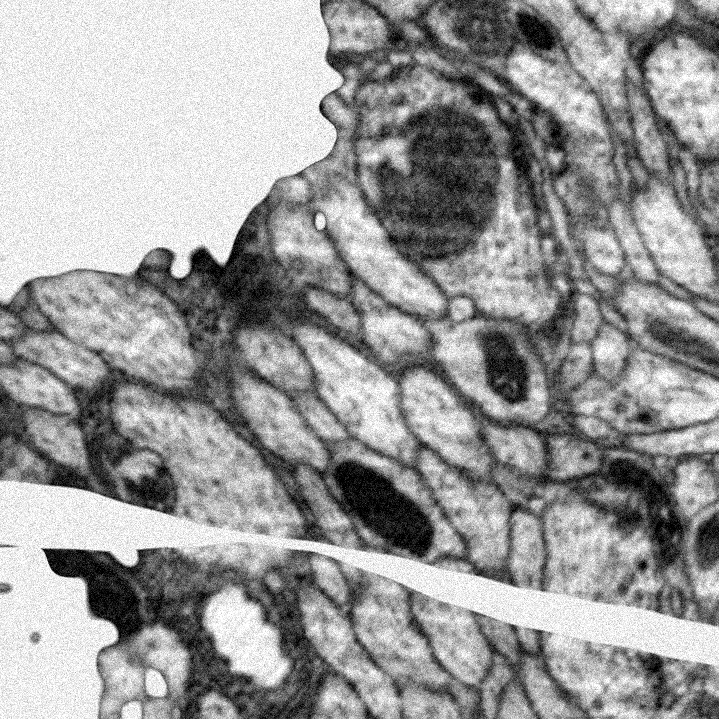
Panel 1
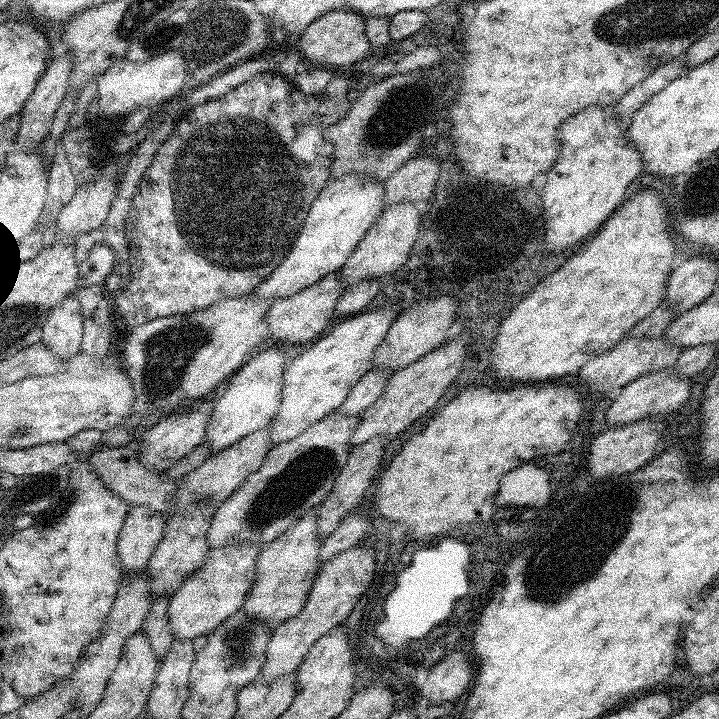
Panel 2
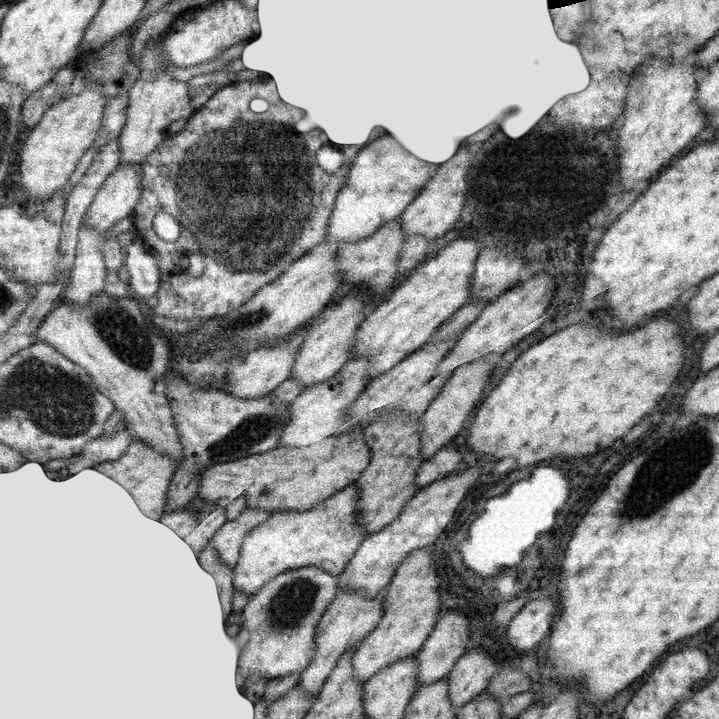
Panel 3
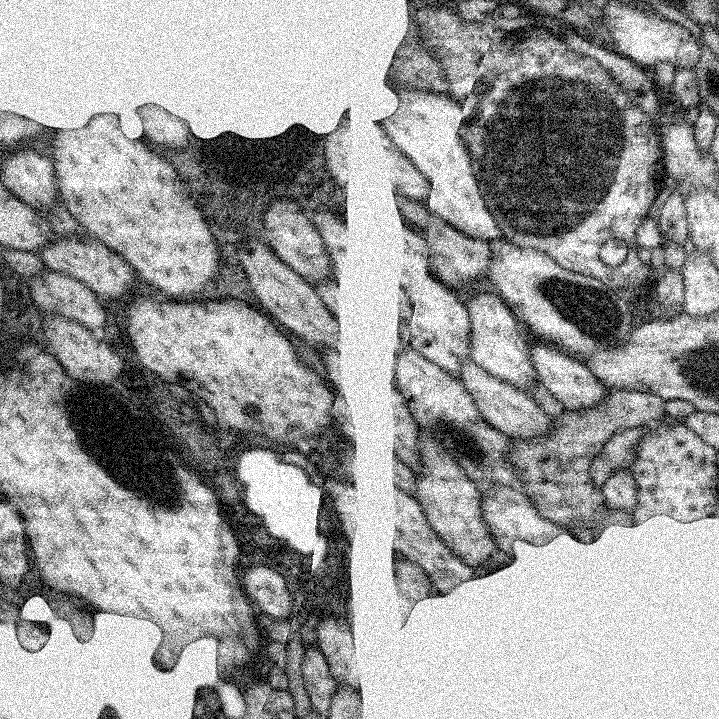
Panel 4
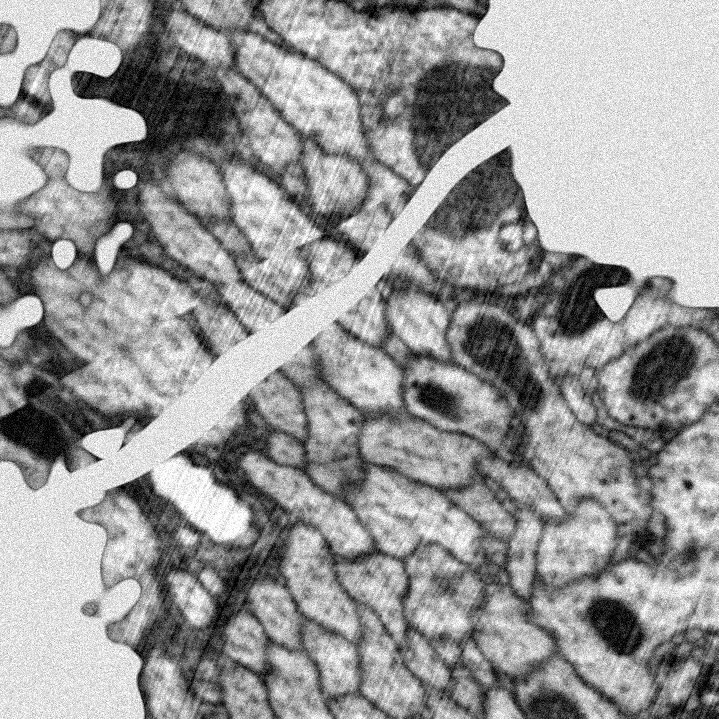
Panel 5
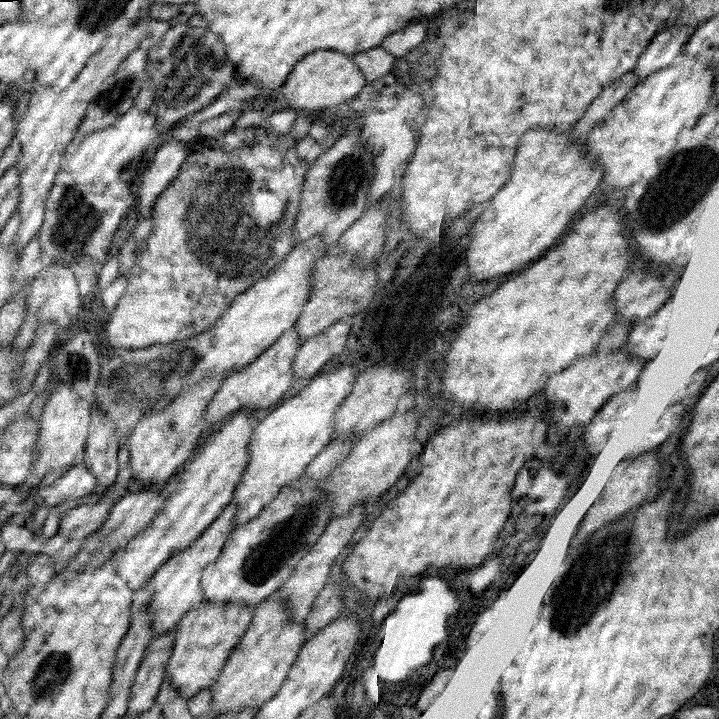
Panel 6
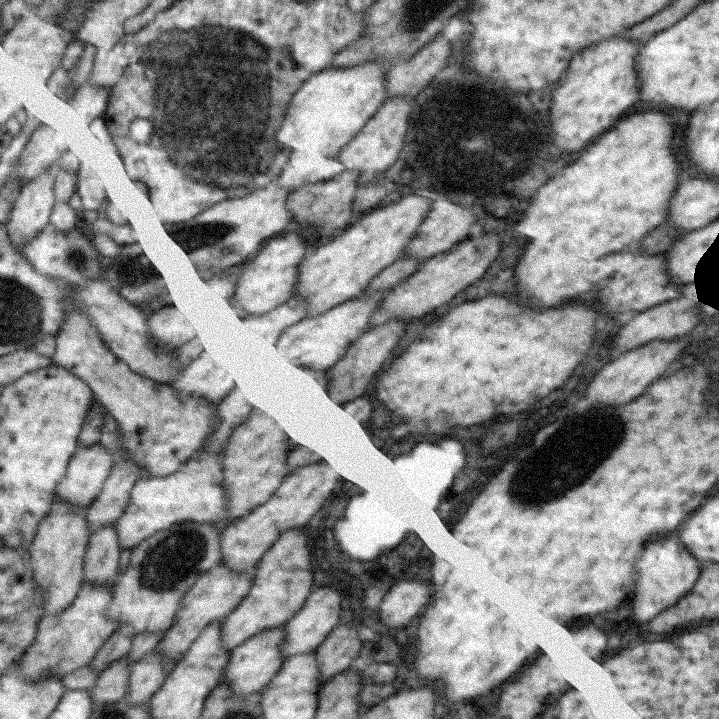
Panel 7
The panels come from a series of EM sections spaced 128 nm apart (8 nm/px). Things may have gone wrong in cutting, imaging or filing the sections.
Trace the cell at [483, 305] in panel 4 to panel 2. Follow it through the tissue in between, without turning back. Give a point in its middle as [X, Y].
[253, 397]

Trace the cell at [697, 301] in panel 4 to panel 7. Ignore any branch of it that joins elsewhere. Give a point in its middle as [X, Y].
[31, 210]

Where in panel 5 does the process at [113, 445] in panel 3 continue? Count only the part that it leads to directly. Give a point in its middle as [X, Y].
[582, 405]

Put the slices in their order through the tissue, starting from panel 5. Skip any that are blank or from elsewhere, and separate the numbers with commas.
5, 3, 7, 4, 2, 1, 6

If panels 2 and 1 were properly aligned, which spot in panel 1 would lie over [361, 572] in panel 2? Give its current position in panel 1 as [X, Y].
[292, 588]

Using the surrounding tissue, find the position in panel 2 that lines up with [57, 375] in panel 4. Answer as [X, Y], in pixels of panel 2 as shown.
[670, 454]

